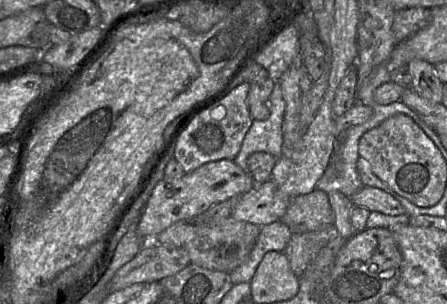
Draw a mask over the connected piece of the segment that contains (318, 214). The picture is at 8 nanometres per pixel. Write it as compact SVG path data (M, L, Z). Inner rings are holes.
M321 189L293 197L280 219L292 233L314 232L334 226L328 195Z

